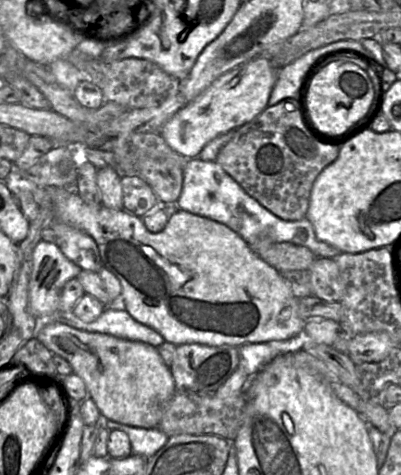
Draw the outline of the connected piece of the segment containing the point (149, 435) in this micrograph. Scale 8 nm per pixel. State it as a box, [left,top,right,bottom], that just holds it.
[102,419,169,458]

